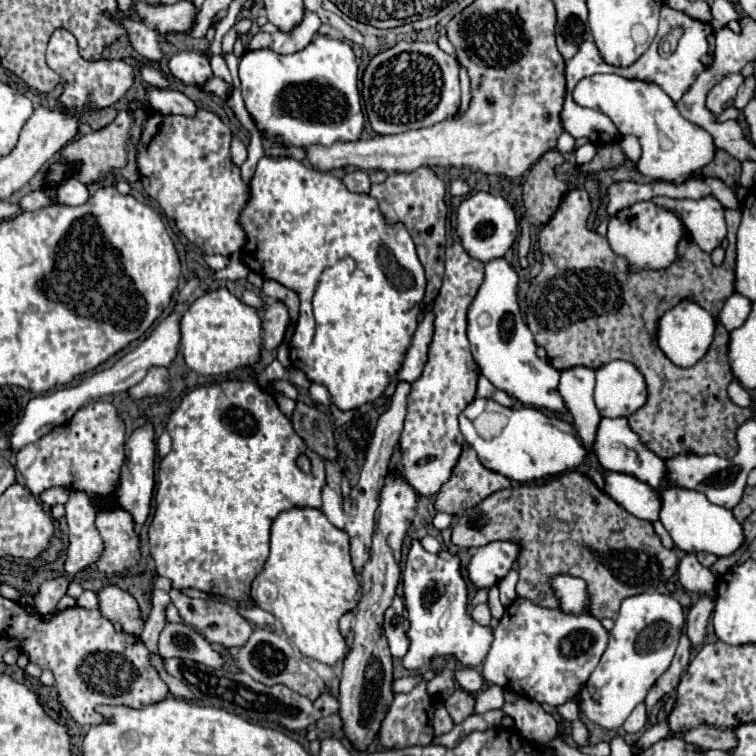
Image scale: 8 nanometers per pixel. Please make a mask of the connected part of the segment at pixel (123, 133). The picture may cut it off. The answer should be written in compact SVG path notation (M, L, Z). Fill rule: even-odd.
M120 111L118 117L104 129L88 133L84 137L80 137L78 141L68 143L62 153L60 159L62 161L76 161L76 165L80 165L80 177L76 177L78 181L82 181L84 185L96 183L100 181L106 173L110 173L112 169L122 169L128 163L128 149L126 143L130 139L130 129L134 125L134 115L130 111Z

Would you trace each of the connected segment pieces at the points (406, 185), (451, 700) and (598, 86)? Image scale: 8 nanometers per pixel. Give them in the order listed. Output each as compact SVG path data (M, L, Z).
M420 167L412 173L392 173L386 177L384 183L372 185L370 195L374 199L378 199L380 203L380 211L386 219L386 223L394 225L394 223L402 223L408 233L414 239L418 257L426 269L426 297L424 297L424 305L430 303L438 289L440 289L440 281L444 275L444 251L446 251L446 215L448 215L448 207L444 203L444 195L446 195L446 183L430 169L430 167Z
M456 689L446 699L446 709L448 709L450 717L454 719L454 723L460 723L466 717L470 717L474 713L474 705L476 705L476 697L464 689Z
M592 75L582 79L574 89L574 101L582 107L600 109L606 113L622 135L636 135L642 145L642 157L636 169L652 181L680 185L696 177L696 171L706 167L716 155L714 139L702 127L686 121L674 101L656 85L644 81L628 81L618 75Z

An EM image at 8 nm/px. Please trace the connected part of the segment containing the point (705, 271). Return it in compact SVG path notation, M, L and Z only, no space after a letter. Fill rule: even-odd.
M574 189L570 191L564 201L560 203L554 217L544 225L544 229L538 235L538 245L542 251L542 271L530 281L530 289L526 293L526 323L540 347L546 349L548 361L558 371L570 369L570 367L590 367L598 369L600 365L614 361L614 359L626 359L632 361L640 373L646 379L648 385L648 401L642 409L638 409L630 419L630 429L640 435L640 441L656 453L660 459L672 459L678 455L734 455L738 451L736 431L742 423L754 417L752 409L742 409L734 405L728 397L728 385L734 379L732 369L728 363L728 331L718 325L716 337L706 353L694 367L680 369L672 365L664 353L658 353L656 349L656 323L660 315L672 305L676 305L682 299L694 299L698 305L708 309L712 315L718 315L724 299L728 299L736 289L736 237L732 237L732 243L728 245L726 259L720 267L714 267L710 261L710 255L704 253L694 241L680 239L678 243L678 257L676 261L660 271L630 271L628 259L616 255L604 237L607 233L608 221L603 221L596 231L590 231L586 227L588 215L590 215L590 195L586 189Z

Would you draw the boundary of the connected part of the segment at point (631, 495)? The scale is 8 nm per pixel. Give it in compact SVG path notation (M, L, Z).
M602 471L606 479L604 491L626 511L630 511L634 517L654 523L660 513L660 497L656 497L656 491L642 481L636 481L636 477Z

